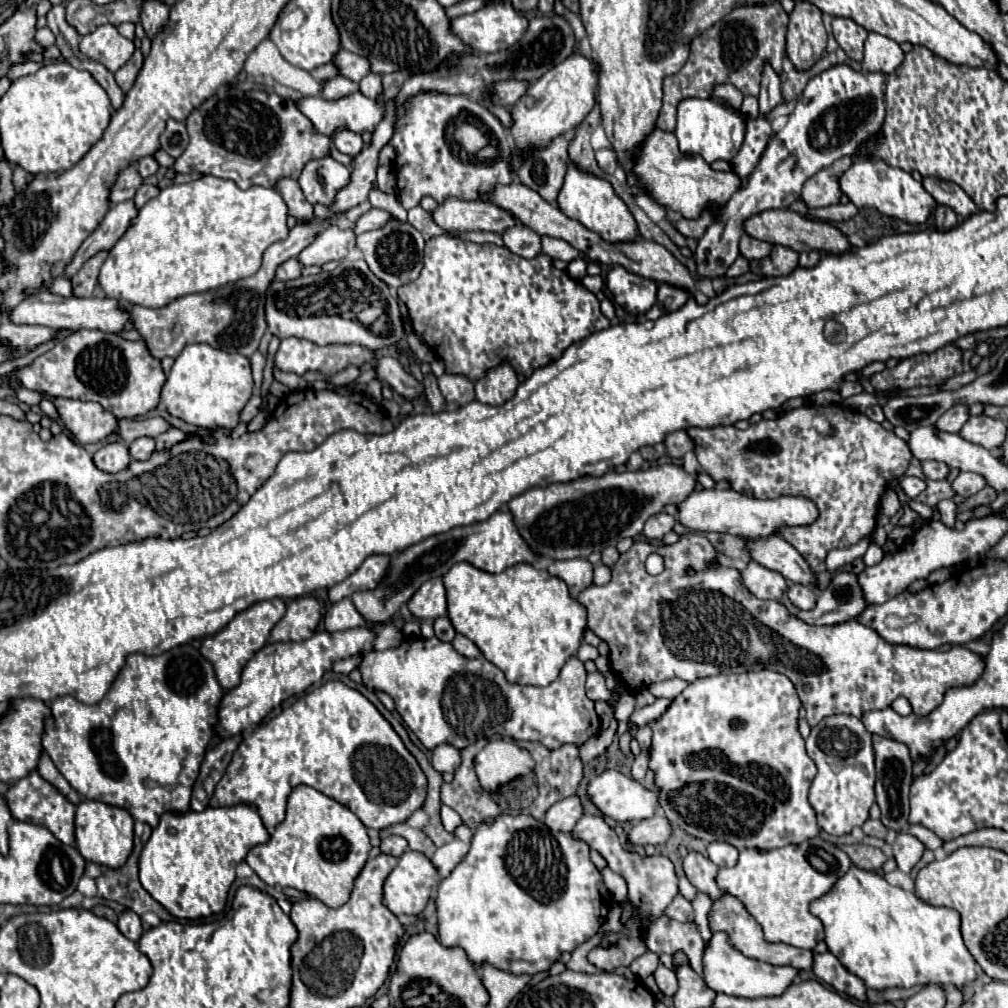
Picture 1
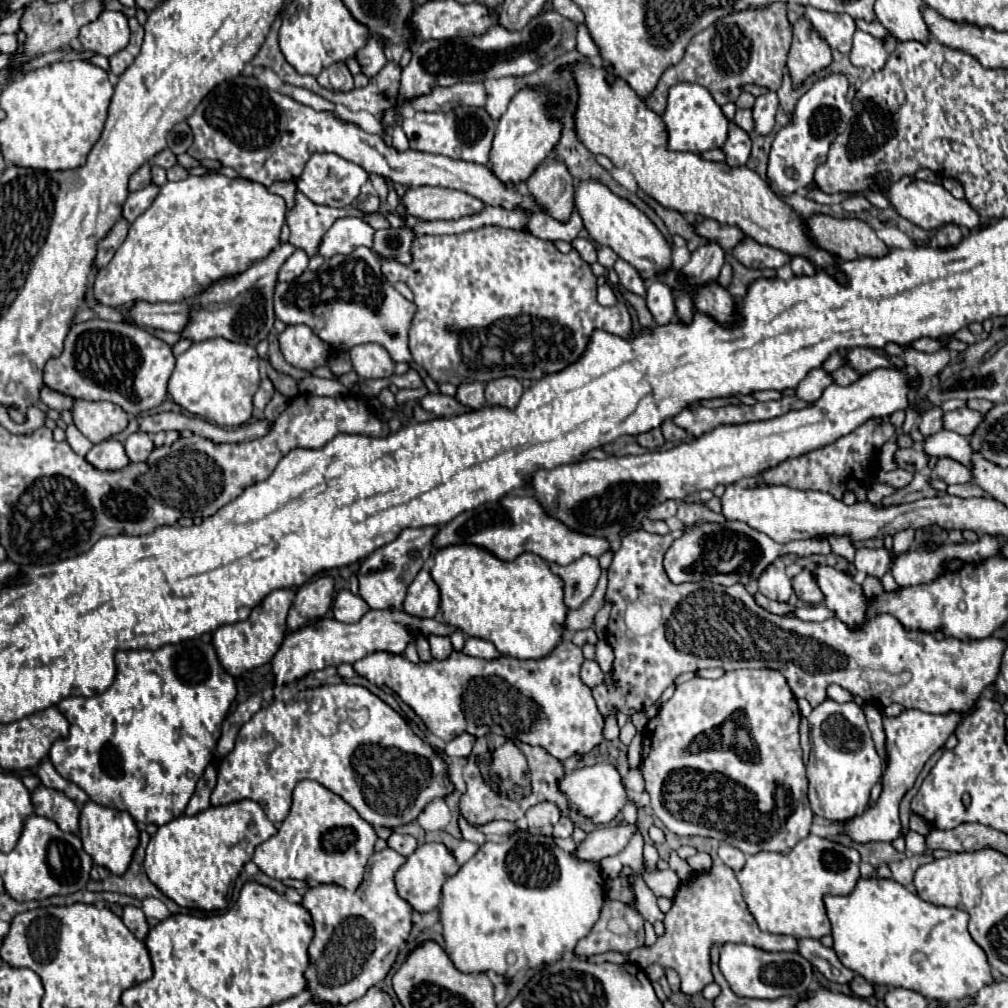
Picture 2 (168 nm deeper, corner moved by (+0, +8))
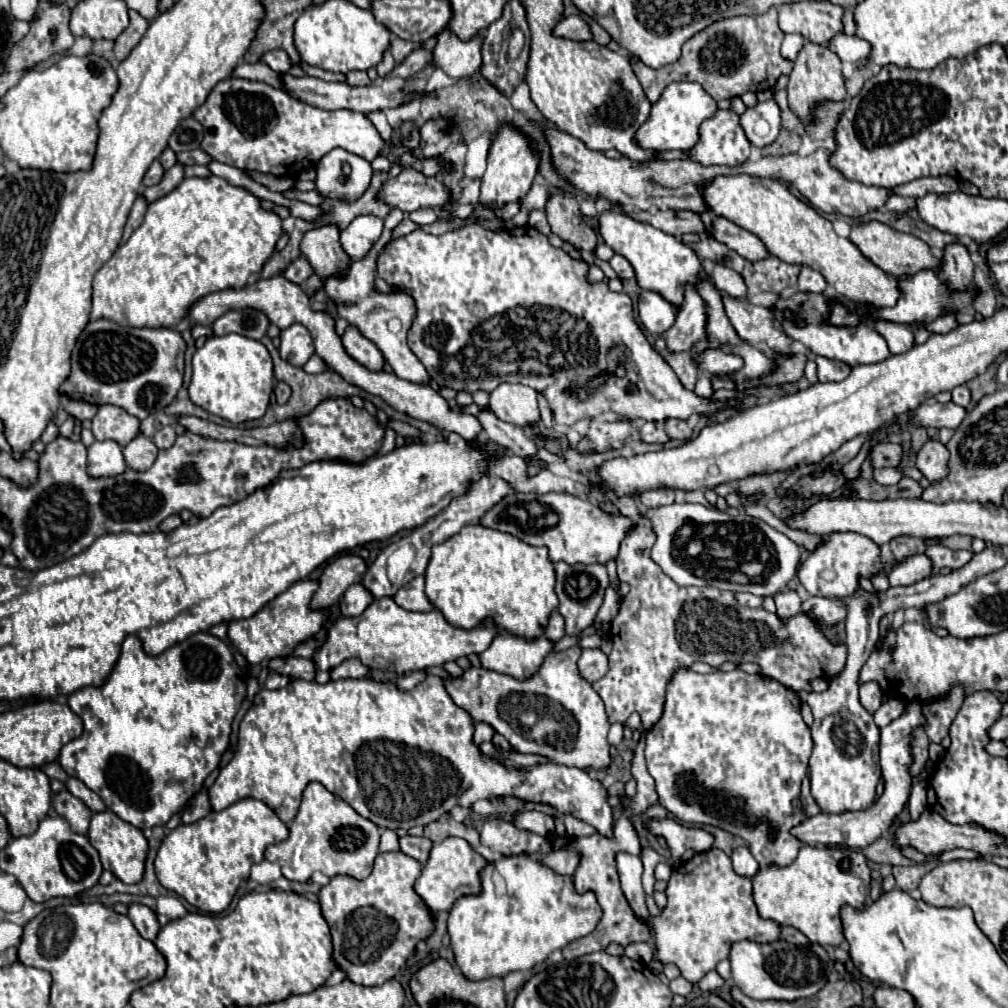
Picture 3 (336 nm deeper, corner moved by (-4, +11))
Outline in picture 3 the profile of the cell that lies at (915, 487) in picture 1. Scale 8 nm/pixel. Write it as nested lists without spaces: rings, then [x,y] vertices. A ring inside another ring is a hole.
[[[876,468],[876,470],[874,470],[874,480],[876,480],[878,484],[886,484],[886,486],[898,484],[900,478],[902,478],[902,474],[900,474],[896,468]]]

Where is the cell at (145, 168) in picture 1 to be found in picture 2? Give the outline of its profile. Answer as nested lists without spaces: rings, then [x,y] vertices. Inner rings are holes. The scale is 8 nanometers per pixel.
[[[164,149],[164,151],[160,151],[158,155],[154,155],[154,157],[150,159],[150,163],[152,163],[152,165],[158,165],[158,167],[162,167],[162,169],[170,169],[172,165],[176,165],[176,155],[174,155],[170,149]]]

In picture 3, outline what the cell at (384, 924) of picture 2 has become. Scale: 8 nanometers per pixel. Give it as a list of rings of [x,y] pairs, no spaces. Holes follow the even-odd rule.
[[[386,852],[378,854],[374,868],[368,878],[356,880],[352,876],[334,876],[330,884],[326,884],[320,894],[322,914],[330,926],[332,944],[334,944],[334,960],[338,968],[342,968],[348,978],[362,986],[382,986],[386,980],[394,978],[406,958],[414,952],[420,940],[426,940],[434,932],[432,912],[426,908],[424,900],[416,894],[414,882],[422,874],[422,864],[404,852]]]

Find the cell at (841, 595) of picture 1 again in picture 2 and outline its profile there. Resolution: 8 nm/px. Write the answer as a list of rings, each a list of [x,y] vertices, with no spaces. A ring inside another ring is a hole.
[[[754,591],[754,597],[756,597],[756,603],[758,603],[760,607],[764,607],[766,611],[770,611],[770,613],[776,613],[776,615],[788,615],[788,613],[794,611],[794,605],[782,603],[782,601],[770,601],[770,599],[766,599],[760,591]]]

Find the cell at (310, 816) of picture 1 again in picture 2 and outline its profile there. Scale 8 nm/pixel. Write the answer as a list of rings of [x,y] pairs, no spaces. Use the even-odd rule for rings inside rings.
[[[300,781],[292,793],[292,809],[282,821],[278,833],[256,847],[252,861],[262,873],[282,879],[300,879],[312,883],[334,883],[348,891],[356,891],[368,857],[374,853],[376,833],[356,809],[342,797],[328,791],[316,781]]]

